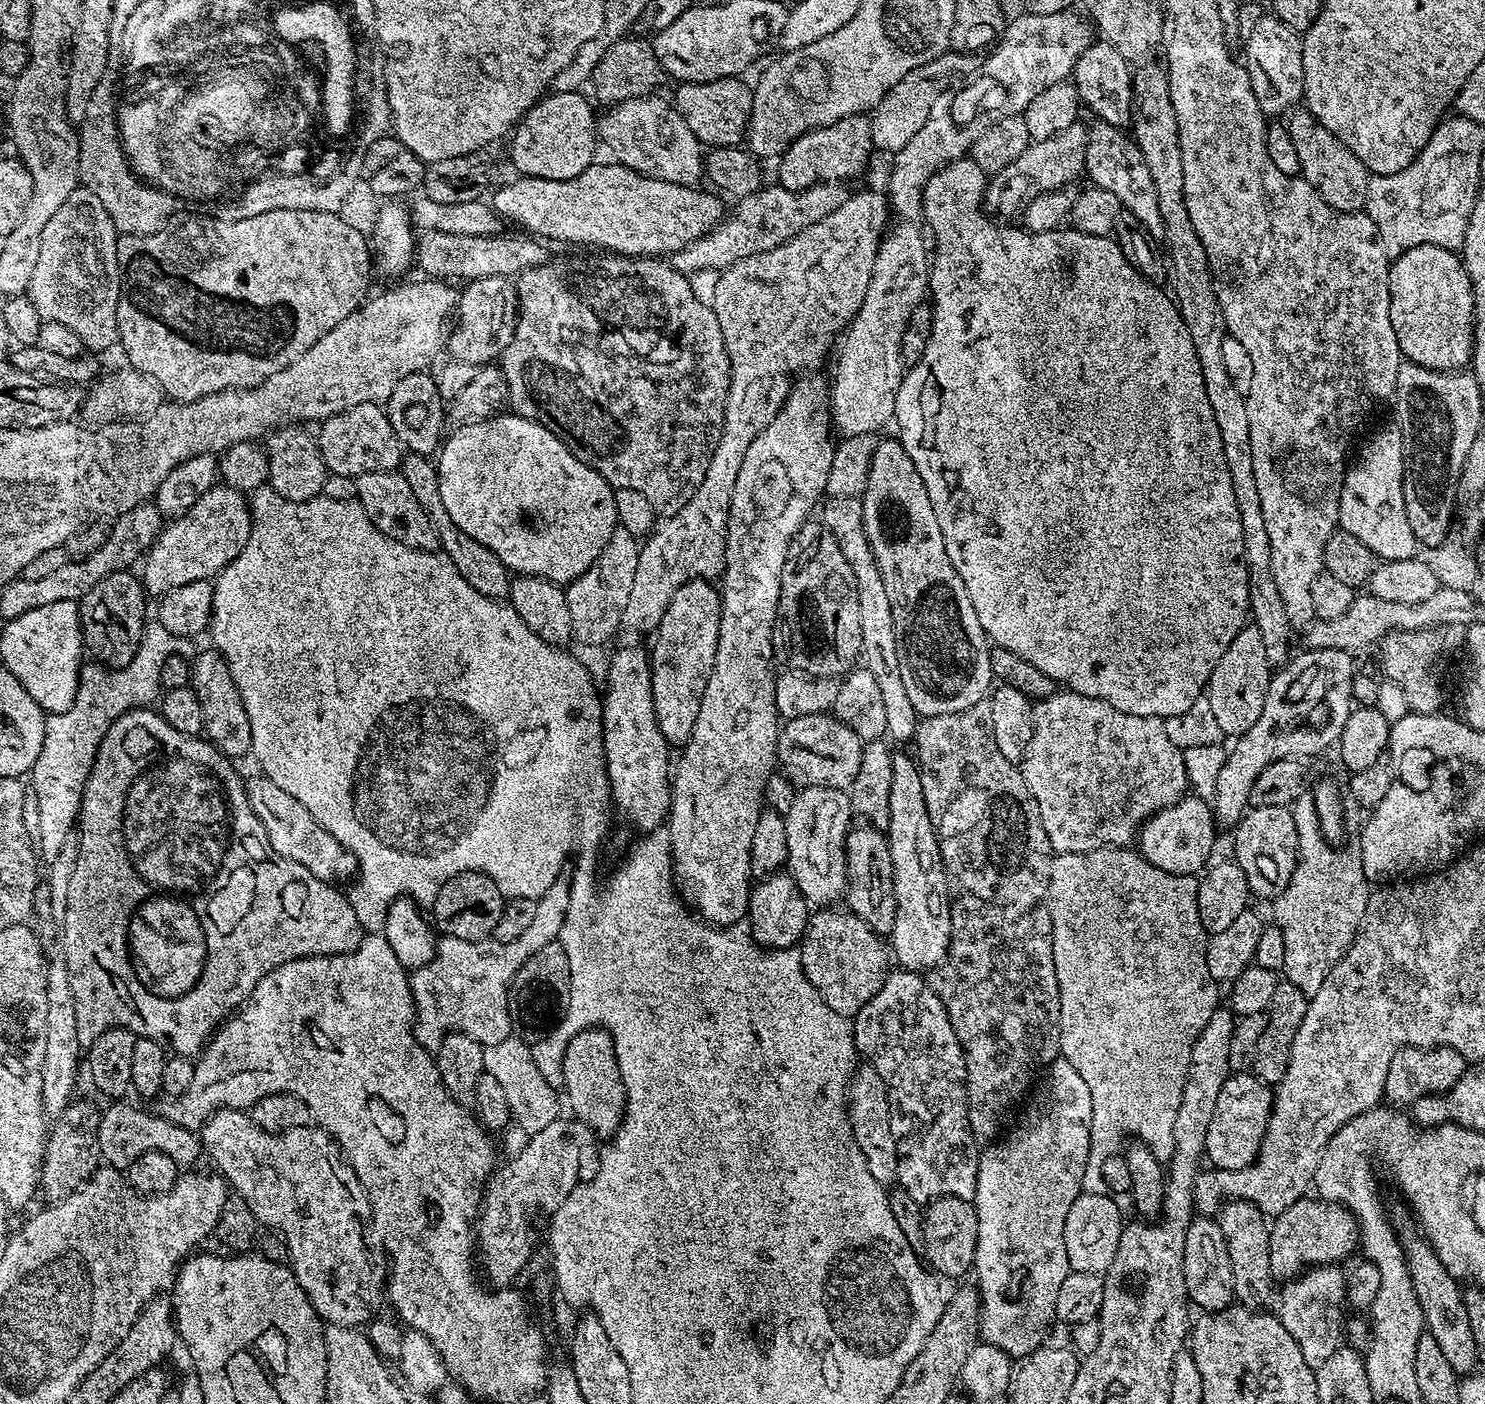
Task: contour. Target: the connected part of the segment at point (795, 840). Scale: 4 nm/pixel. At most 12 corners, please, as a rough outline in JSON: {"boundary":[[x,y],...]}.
{"boundary":[[800,788],[787,867],[809,905],[848,886],[847,791]]}

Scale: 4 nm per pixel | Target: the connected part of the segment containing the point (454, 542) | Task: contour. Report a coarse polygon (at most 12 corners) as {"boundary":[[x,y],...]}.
{"boundary":[[405,463],[418,506],[436,528],[458,574],[491,600],[504,600],[508,568],[494,550],[454,526],[435,463]]}

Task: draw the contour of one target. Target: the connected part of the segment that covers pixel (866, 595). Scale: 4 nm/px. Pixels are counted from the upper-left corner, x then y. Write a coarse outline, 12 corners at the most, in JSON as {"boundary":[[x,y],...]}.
{"boundary":[[825,499],[822,523],[856,571],[859,663],[882,694],[898,688],[890,594],[862,506]]}

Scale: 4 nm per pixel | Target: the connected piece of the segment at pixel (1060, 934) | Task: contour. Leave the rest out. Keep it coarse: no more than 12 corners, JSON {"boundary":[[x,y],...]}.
{"boundary":[[1053,855],[1090,1154],[1174,1154],[1222,1000],[1196,876]]}

